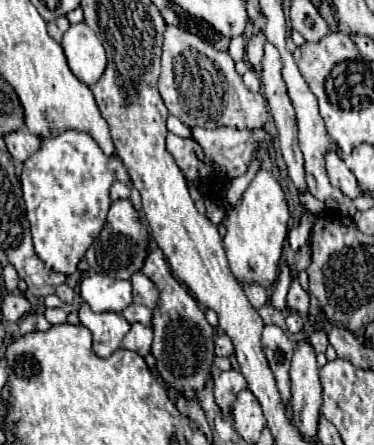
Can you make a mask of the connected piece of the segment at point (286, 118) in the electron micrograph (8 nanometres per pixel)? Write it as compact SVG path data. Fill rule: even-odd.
M266 41L264 43L264 57L262 57L262 71L260 71L260 81L262 81L262 87L264 87L264 97L270 105L270 113L274 117L274 123L276 123L276 129L278 129L278 139L280 139L280 149L282 149L282 157L288 165L288 171L290 171L290 177L296 185L296 189L306 189L306 181L304 181L304 159L302 159L302 153L300 153L300 147L298 147L298 127L296 127L296 115L294 115L294 107L290 103L290 97L286 93L286 85L284 85L284 79L282 79L282 61L280 61L280 53L278 49Z

